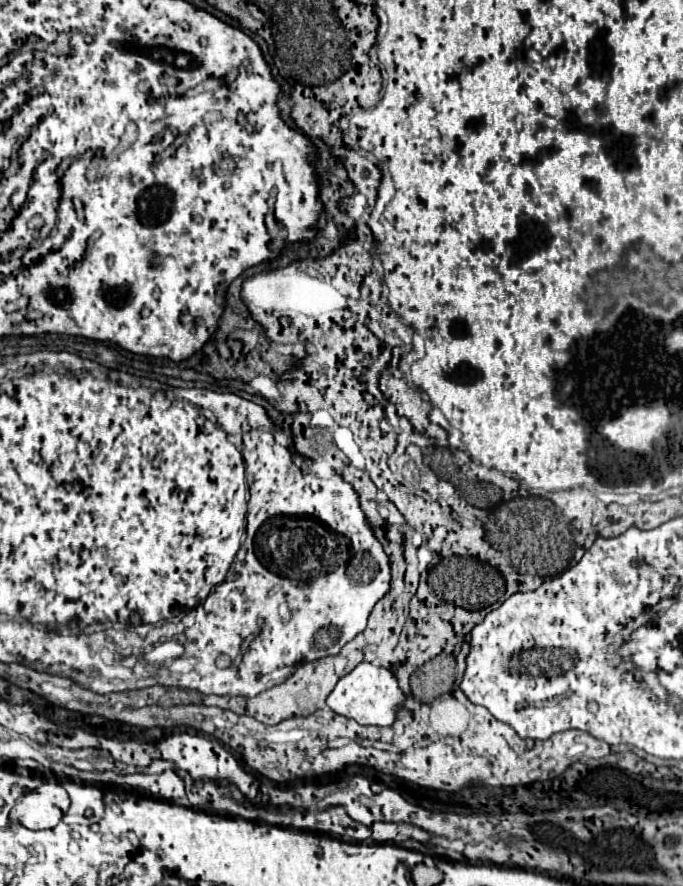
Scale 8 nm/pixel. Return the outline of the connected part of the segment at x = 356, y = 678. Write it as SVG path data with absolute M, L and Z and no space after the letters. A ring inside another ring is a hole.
M368 662L358 664L348 676L340 678L336 688L328 696L328 706L336 714L356 720L358 724L374 724L374 726L392 726L392 722L396 720L396 710L402 706L402 702L404 694L398 686L396 676L390 670L372 666Z

